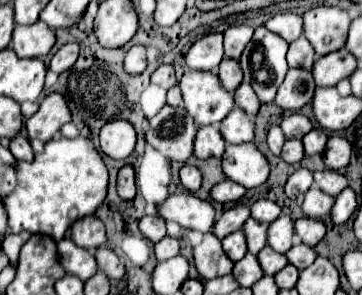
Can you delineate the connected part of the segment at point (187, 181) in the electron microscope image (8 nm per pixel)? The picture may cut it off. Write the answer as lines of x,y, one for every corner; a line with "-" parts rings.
190,164
182,166
182,168
180,168
180,182
182,182
182,186
184,186
188,192
196,192
196,190
200,188
200,184
202,184
200,170
198,170
196,166
190,166

